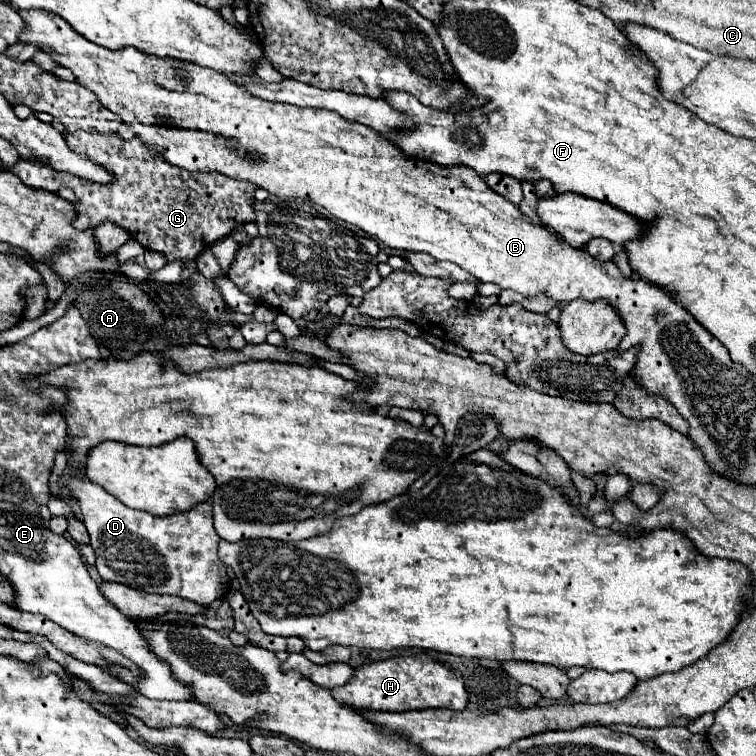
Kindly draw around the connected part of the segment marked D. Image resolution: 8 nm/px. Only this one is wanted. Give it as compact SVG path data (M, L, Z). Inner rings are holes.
M69 476L67 486L79 498L83 524L97 556L95 568L103 580L149 594L179 596L201 606L225 596L229 576L217 556L221 538L213 528L211 502L203 502L187 514L175 514L175 518L155 518L153 514L127 508L121 500L89 480Z

